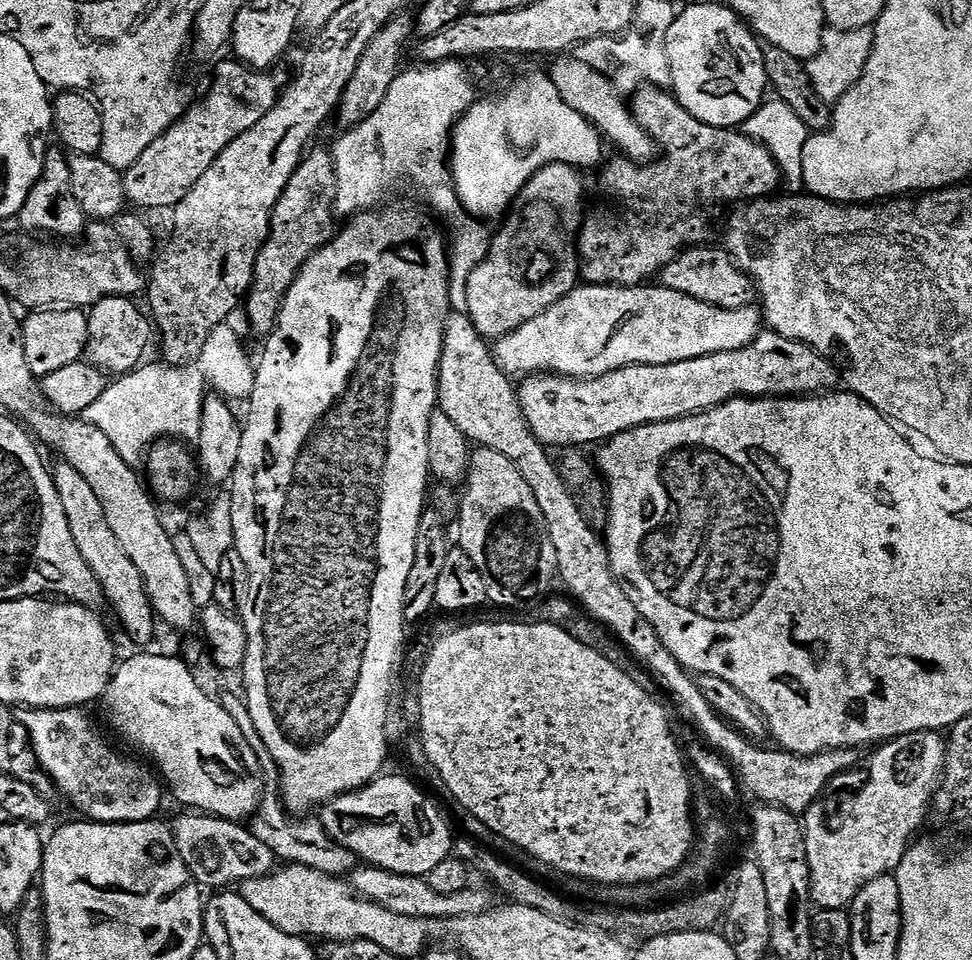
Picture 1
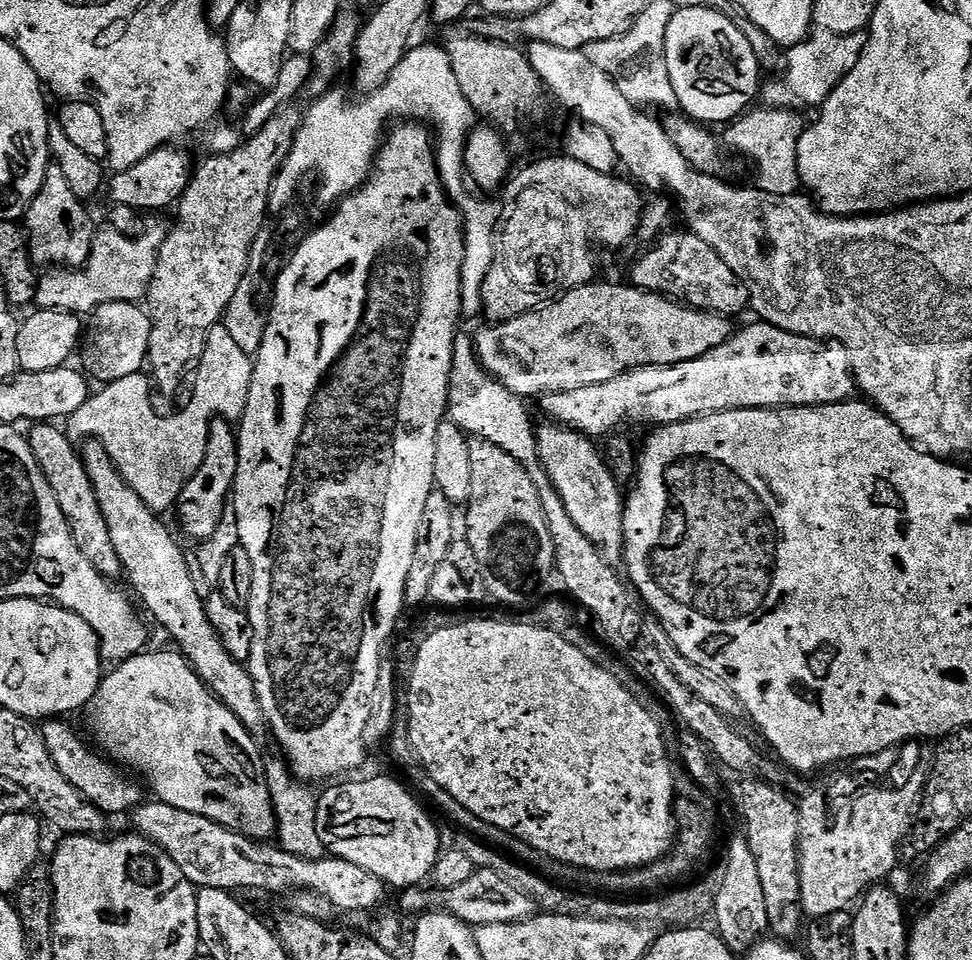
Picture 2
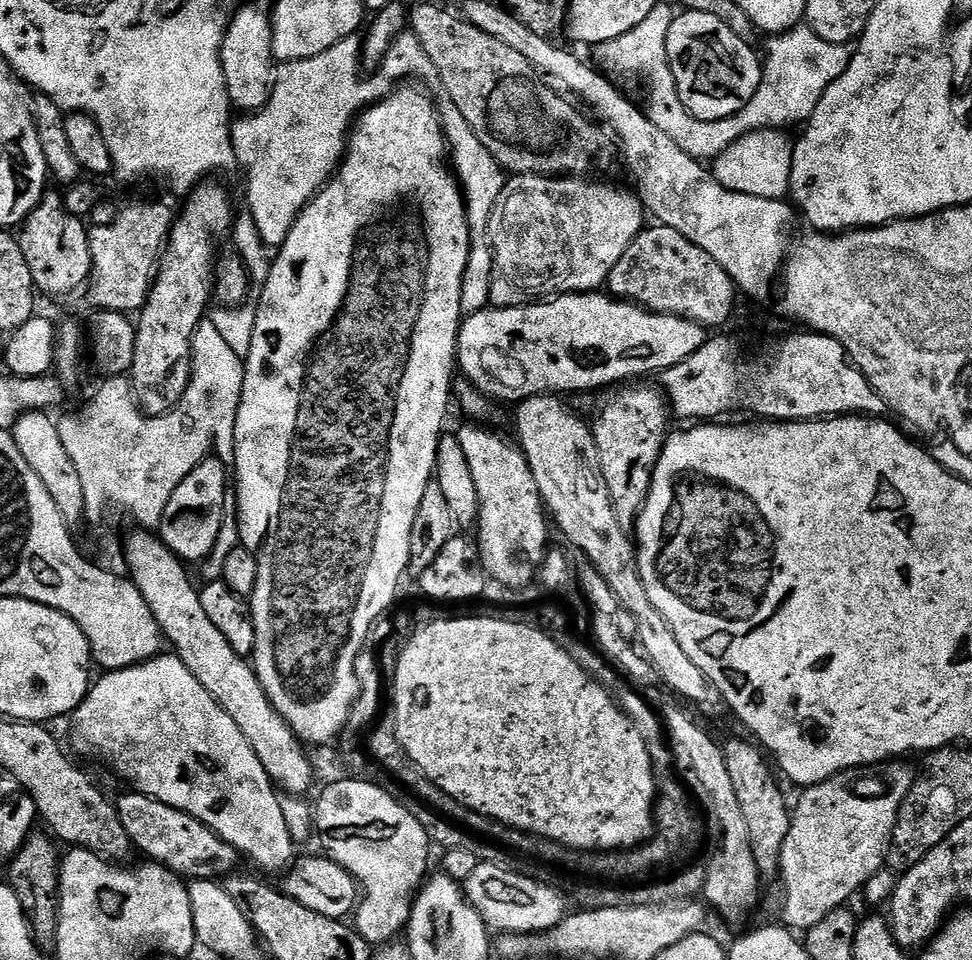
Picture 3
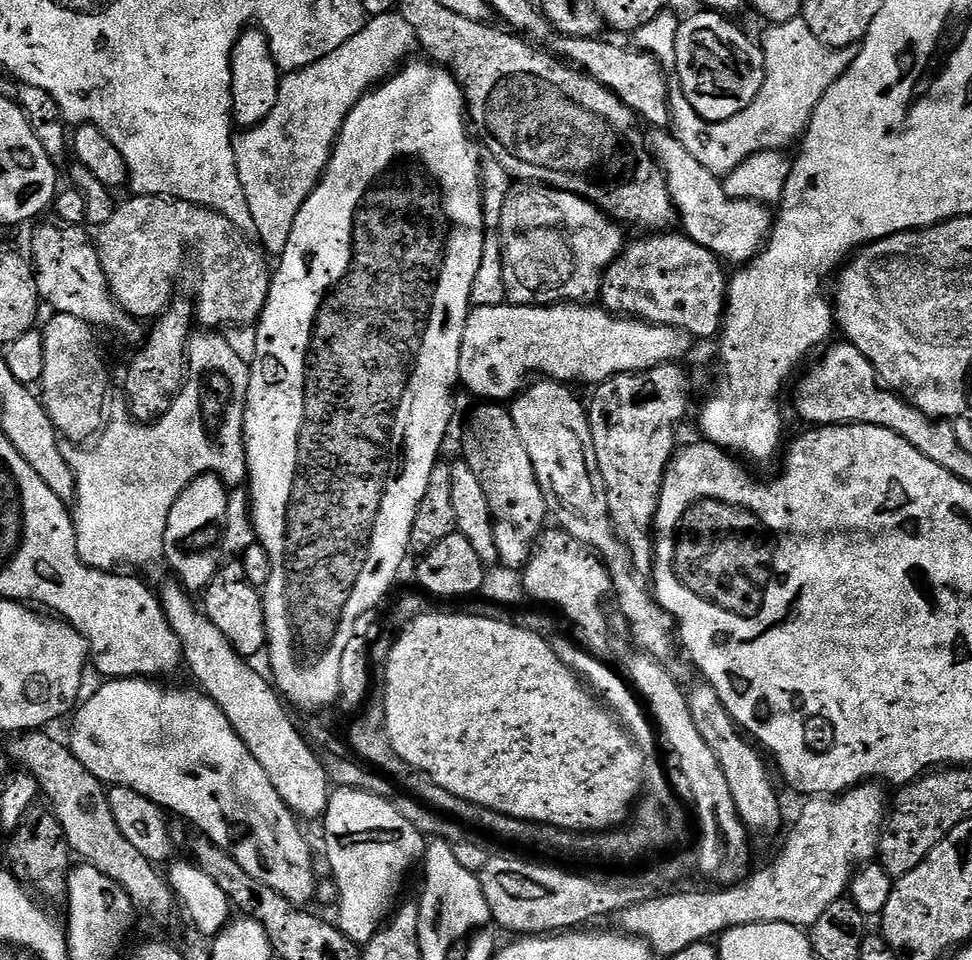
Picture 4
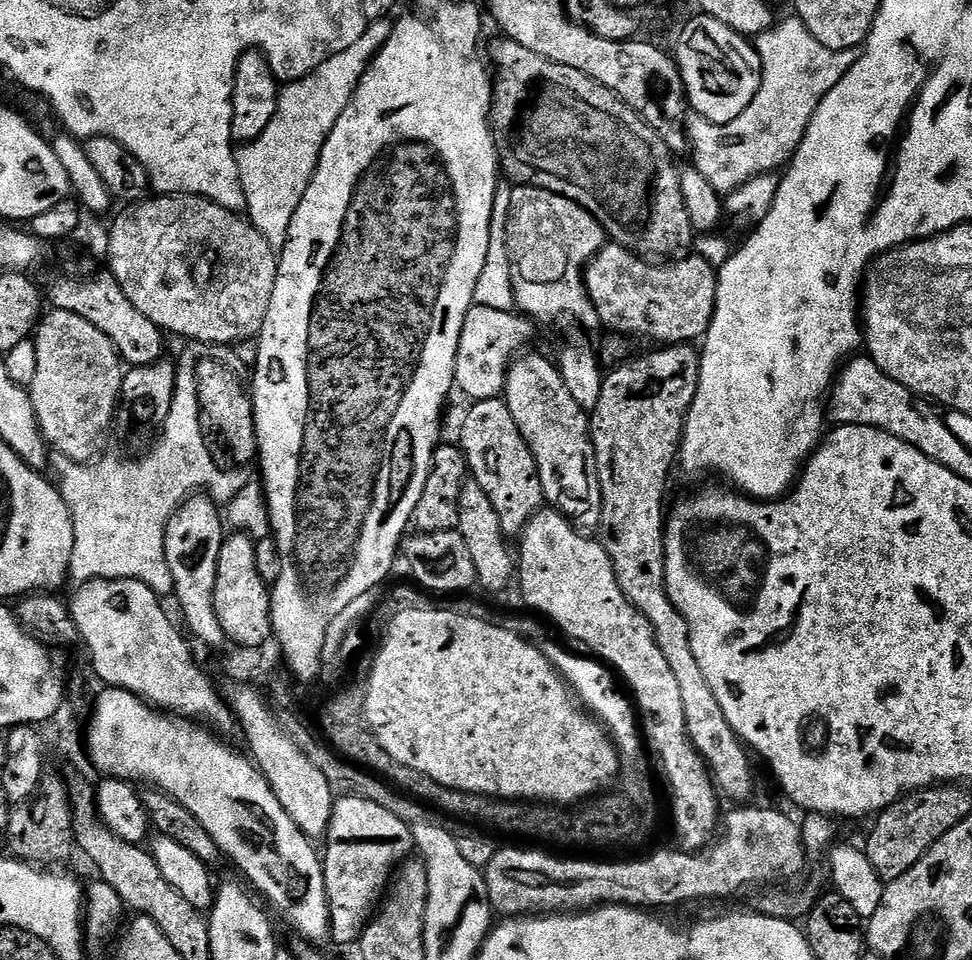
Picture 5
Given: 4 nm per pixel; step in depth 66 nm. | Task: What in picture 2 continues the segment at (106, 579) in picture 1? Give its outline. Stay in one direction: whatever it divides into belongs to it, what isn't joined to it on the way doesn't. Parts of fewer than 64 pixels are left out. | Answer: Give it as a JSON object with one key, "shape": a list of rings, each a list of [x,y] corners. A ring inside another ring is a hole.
{"shape":[[[40,422],[33,428],[36,429],[26,436],[28,445],[50,490],[54,490],[54,498],[58,498],[58,506],[62,506],[62,514],[82,558],[86,558],[86,562],[90,562],[98,574],[109,578],[119,577],[124,567],[118,558],[118,550],[114,550],[110,526],[106,526],[106,518],[102,518],[102,506],[98,506],[98,494],[94,494],[94,486],[86,474],[83,455],[63,427],[52,422]]]}

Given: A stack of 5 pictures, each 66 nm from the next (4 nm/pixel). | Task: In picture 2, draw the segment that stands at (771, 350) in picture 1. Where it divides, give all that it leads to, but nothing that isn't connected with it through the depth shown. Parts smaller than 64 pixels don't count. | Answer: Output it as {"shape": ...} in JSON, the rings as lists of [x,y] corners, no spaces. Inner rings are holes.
{"shape":[[[755,322],[729,336],[722,346],[710,350],[693,360],[677,364],[655,364],[645,368],[630,368],[627,372],[594,386],[578,390],[546,392],[539,397],[538,404],[544,407],[549,421],[561,428],[572,428],[586,437],[597,438],[615,430],[619,424],[633,420],[640,424],[645,420],[651,426],[681,424],[684,420],[695,420],[697,416],[709,416],[715,412],[750,410],[751,408],[821,408],[831,404],[845,404],[857,395],[856,380],[852,376],[852,365],[848,352],[836,340],[816,340],[812,336],[790,334],[773,324]]]}

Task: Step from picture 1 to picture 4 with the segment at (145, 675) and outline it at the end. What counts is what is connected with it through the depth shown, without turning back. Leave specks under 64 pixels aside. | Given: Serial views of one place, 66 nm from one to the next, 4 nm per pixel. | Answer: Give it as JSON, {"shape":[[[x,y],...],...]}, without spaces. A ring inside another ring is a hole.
{"shape":[[[108,678],[103,683],[104,685],[88,701],[85,699],[75,709],[74,715],[71,717],[71,720],[73,719],[72,733],[66,736],[66,743],[78,758],[78,762],[82,762],[82,766],[86,766],[86,770],[90,770],[90,774],[97,776],[105,786],[134,790],[138,794],[150,798],[152,803],[167,810],[173,817],[176,815],[181,816],[184,820],[189,820],[197,828],[195,831],[199,835],[208,836],[219,848],[230,853],[238,862],[238,866],[242,866],[242,870],[246,870],[246,874],[258,878],[258,882],[270,886],[270,890],[278,890],[278,894],[282,894],[282,898],[286,898],[292,904],[307,905],[304,903],[315,897],[318,883],[318,875],[316,876],[315,870],[312,869],[312,852],[308,849],[308,844],[304,841],[299,826],[296,825],[298,822],[293,812],[288,809],[286,802],[282,802],[278,790],[274,790],[270,778],[266,778],[266,770],[262,770],[262,766],[258,766],[258,758],[254,758],[254,754],[250,754],[250,750],[246,750],[242,738],[238,738],[234,726],[230,726],[226,714],[222,714],[219,706],[199,690],[191,692],[188,688],[163,688],[160,685],[163,683],[152,678]]]}

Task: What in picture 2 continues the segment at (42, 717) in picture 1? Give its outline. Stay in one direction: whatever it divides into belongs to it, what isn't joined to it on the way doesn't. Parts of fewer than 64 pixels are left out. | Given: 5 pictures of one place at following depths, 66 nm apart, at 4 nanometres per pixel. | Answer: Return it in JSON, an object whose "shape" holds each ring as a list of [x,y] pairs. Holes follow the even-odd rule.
{"shape":[[[52,718],[49,719],[42,728],[44,742],[50,750],[54,762],[58,768],[62,770],[62,774],[66,774],[68,781],[70,781],[88,801],[94,806],[98,806],[106,814],[113,814],[112,812],[131,813],[142,802],[142,796],[140,796],[141,785],[139,783],[136,785],[135,782],[131,780],[131,778],[133,779],[131,775],[128,775],[129,777],[123,776],[123,774],[120,773],[123,771],[121,771],[115,763],[105,759],[95,747],[92,747],[93,749],[88,748],[87,742],[84,741],[70,725],[64,723],[68,722],[60,718]]]}

